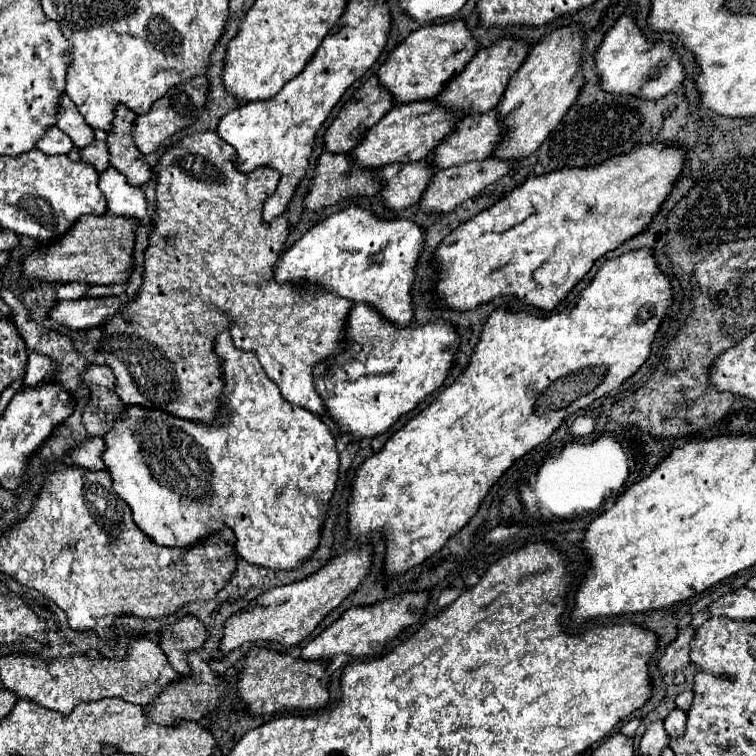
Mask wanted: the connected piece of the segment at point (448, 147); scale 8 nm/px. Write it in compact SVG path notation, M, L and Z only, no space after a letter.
M495 111L489 113L477 113L477 115L467 115L461 117L455 123L455 131L449 133L431 153L431 157L427 157L427 161L435 167L435 169L449 169L449 167L457 167L469 161L481 161L487 159L491 155L491 151L495 149L497 141L501 137L501 123L495 115Z

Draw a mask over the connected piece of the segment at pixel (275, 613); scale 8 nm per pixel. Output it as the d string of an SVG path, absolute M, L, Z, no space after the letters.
M371 547L353 549L339 557L333 557L327 565L323 565L319 571L301 581L269 589L265 595L259 595L247 607L243 607L239 613L233 613L225 621L219 653L227 655L243 643L279 643L283 647L293 647L301 643L329 611L333 611L351 591L357 589L359 581L367 575L369 567Z

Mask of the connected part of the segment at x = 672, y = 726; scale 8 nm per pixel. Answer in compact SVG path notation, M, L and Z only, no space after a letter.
M673 709L673 711L667 715L667 719L665 719L665 729L667 729L667 733L669 733L671 737L679 737L679 735L685 731L685 721L687 721L685 713L683 713L681 709Z

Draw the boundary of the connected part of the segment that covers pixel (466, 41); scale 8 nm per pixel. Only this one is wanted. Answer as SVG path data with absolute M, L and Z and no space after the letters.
M465 21L421 27L389 53L389 57L377 71L379 85L391 93L395 105L433 99L453 77L461 73L463 65L471 61L477 47L477 41L473 41L469 31L465 29Z

